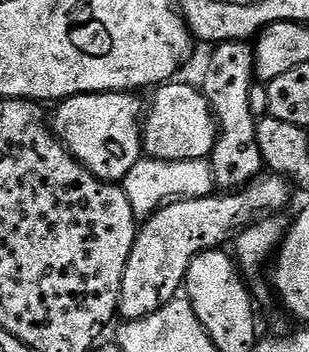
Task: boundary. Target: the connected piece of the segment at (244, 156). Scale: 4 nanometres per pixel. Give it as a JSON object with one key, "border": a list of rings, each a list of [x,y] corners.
{"border":[[[244,40],[218,43],[205,76],[203,91],[217,121],[219,135],[213,148],[211,167],[214,181],[222,189],[237,190],[262,175],[263,161],[257,141],[258,121],[251,110],[251,90],[255,83],[254,45]]]}

